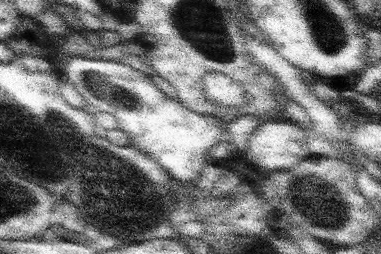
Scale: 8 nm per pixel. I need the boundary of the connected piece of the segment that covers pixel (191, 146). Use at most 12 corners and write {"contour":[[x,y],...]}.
{"contour":[[120,59],[63,76],[130,145],[197,183],[227,123]]}

